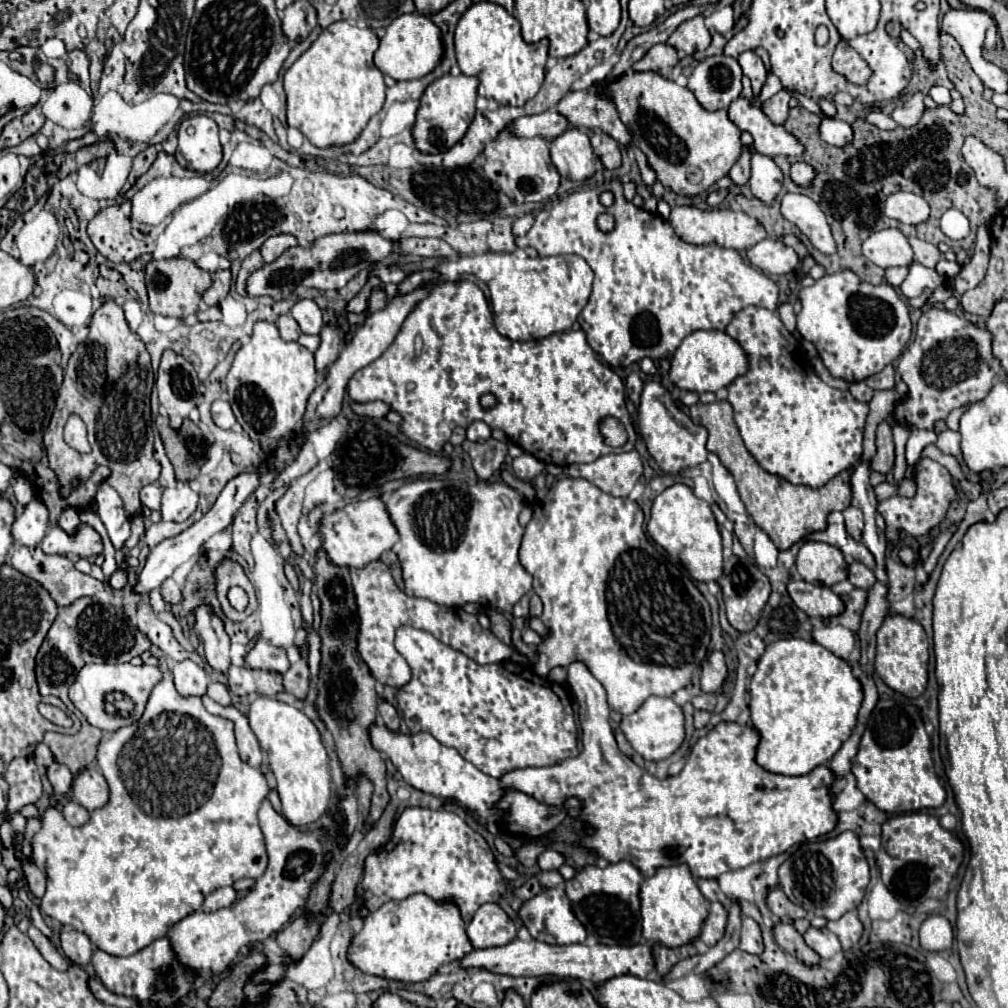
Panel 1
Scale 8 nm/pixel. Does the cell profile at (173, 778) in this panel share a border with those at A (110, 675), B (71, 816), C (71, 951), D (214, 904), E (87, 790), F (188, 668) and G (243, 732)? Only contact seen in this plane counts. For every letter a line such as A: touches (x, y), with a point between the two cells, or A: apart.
A: touches (143, 710)
B: touches (70, 823)
C: touches (82, 932)
D: touches (213, 891)
E: touches (107, 785)
F: touches (177, 691)
G: touches (233, 733)

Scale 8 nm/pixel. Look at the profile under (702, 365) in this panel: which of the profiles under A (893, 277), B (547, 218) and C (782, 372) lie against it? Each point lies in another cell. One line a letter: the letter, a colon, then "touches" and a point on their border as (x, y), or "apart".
A: apart
B: touches (692, 333)
C: touches (743, 351)

